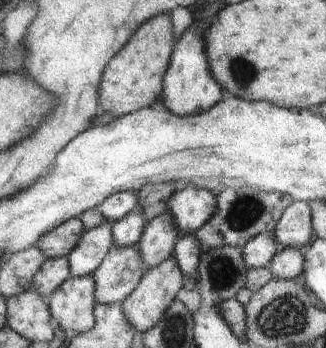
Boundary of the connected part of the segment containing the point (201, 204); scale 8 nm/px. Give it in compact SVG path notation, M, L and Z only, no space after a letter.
M187 186L176 191L167 202L167 212L179 234L193 234L209 221L216 210L216 196L210 190Z

